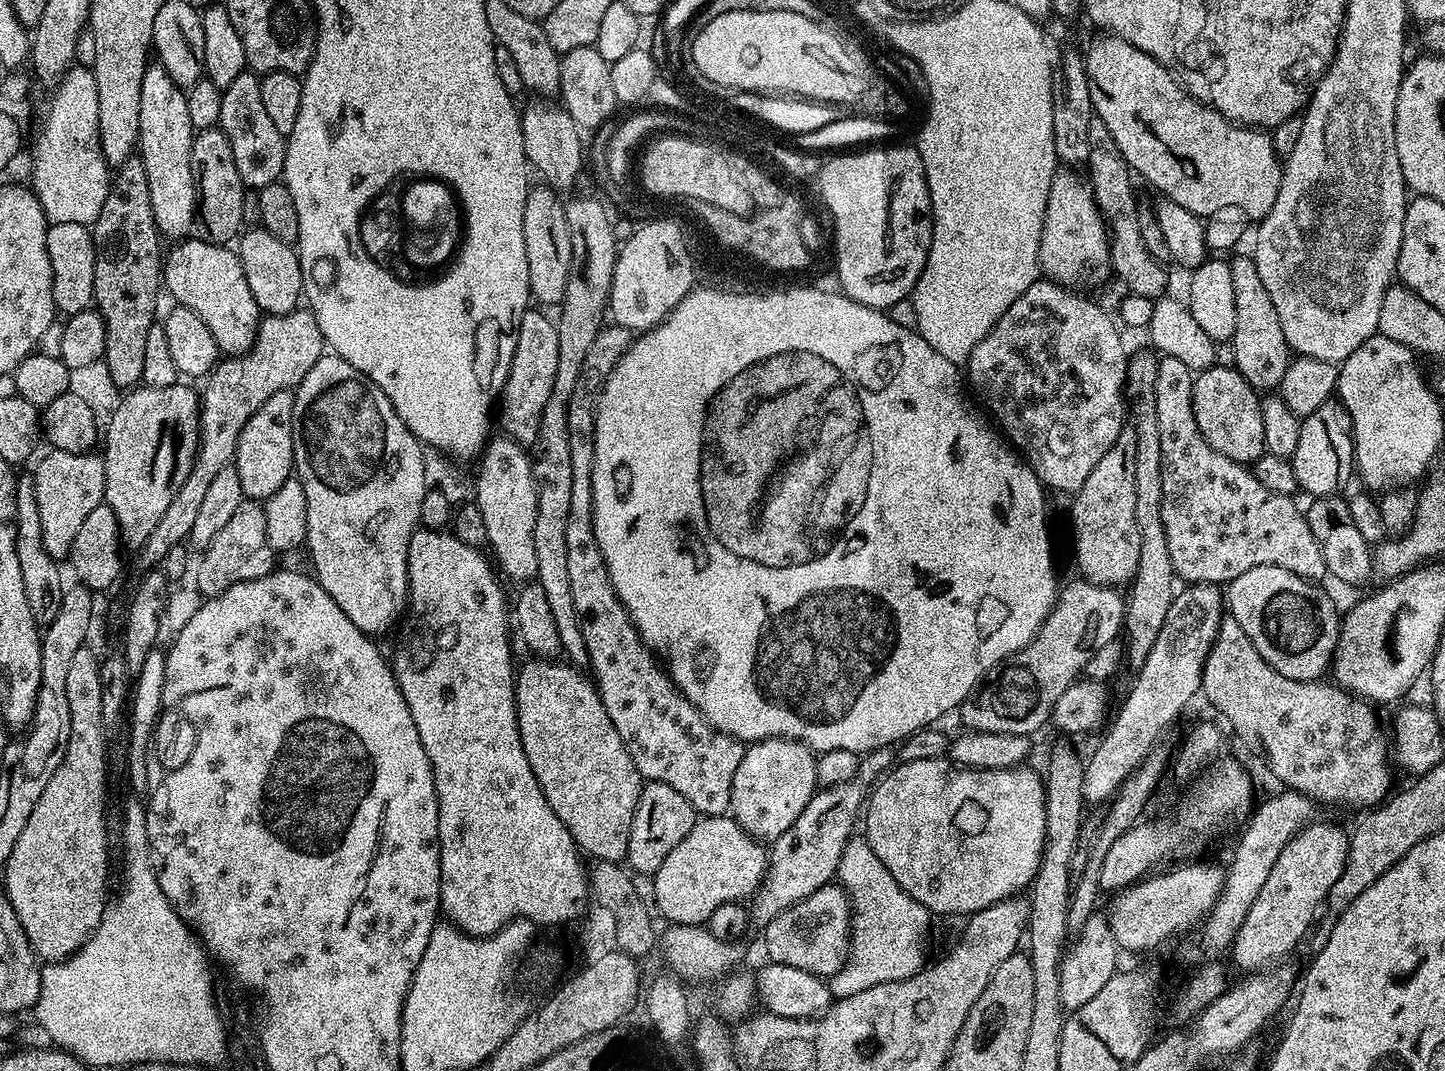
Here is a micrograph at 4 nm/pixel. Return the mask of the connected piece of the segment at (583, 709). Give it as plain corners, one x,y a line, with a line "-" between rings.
532,658
529,661
521,668
519,665
514,679
516,721
530,770
534,770
534,778
538,778
542,794
546,794
550,810
562,818
562,826
570,830
577,848
585,857
593,861
623,861
628,854
630,826
634,822
634,810
642,787
638,766
634,766
630,750
622,746
622,738
618,738
618,730
614,730
610,714
606,714
606,706
602,706
595,683
587,675
584,677
579,667
568,662
556,664
560,662
548,658

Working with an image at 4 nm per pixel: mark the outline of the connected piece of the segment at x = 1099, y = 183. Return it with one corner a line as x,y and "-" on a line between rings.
1093,131
1086,171
1096,205
1102,214
1104,225
1108,228
1108,258
1111,271
1128,287
1126,289
1129,293
1153,301
1159,300
1169,291
1168,276
1164,273
1166,268
1155,260
1150,250
1146,250
1146,242
1142,242
1142,233
1138,231
1138,201
1132,193
1134,173
1108,132

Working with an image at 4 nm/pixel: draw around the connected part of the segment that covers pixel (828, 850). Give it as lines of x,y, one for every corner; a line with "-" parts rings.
889,747
876,748
865,753
860,759
858,770
848,782
821,787
793,826
786,830
781,838
771,843
764,882
760,884
748,908
749,921
755,929
763,930
782,910
797,904
802,898
809,897
821,886
831,883
845,846
852,838
854,822
856,820
857,823
871,788
893,764
894,754

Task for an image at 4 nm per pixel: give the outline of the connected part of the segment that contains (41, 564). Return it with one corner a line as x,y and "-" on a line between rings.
28,474
21,475
16,481
16,549
30,614
34,614
37,625
52,624
58,618
58,610
62,610
66,583
64,584
64,576
60,573
61,565
50,554
46,554
46,545
42,542
42,518
38,515
36,488
32,485
32,476

